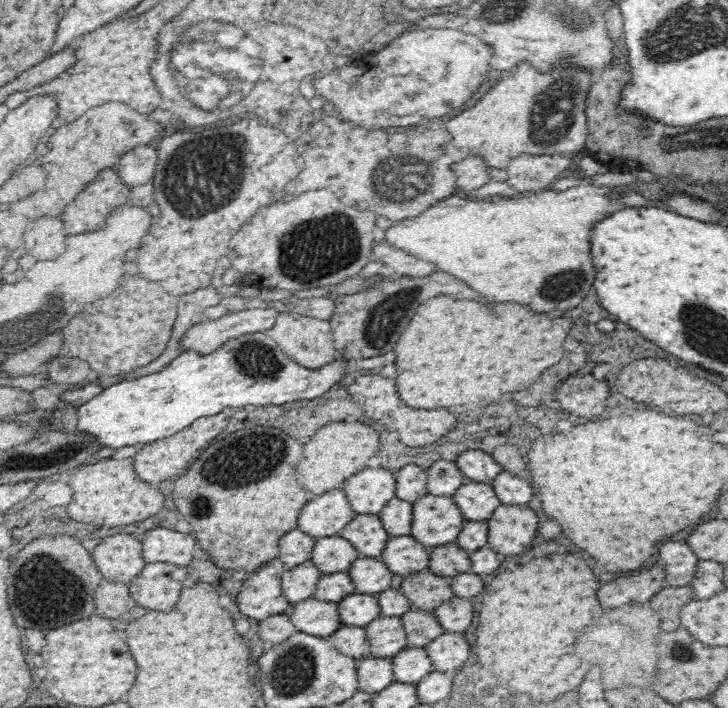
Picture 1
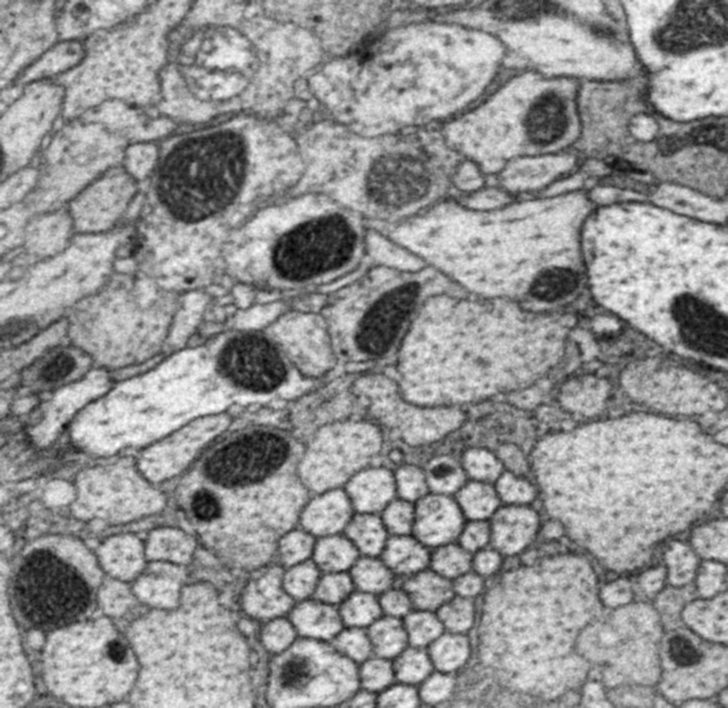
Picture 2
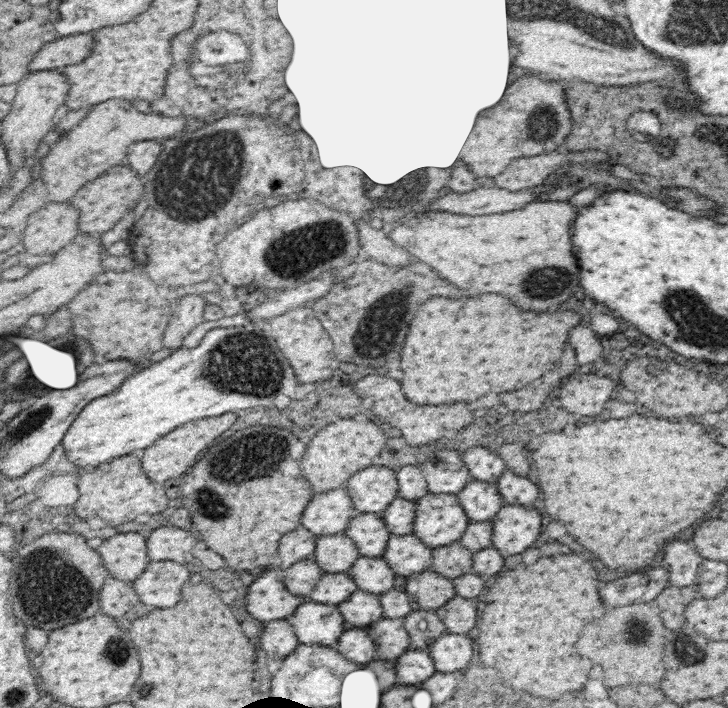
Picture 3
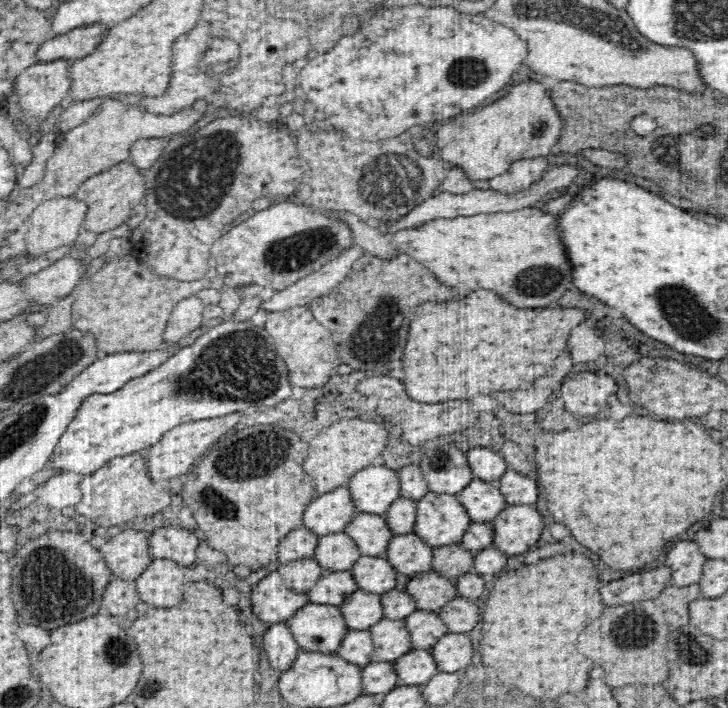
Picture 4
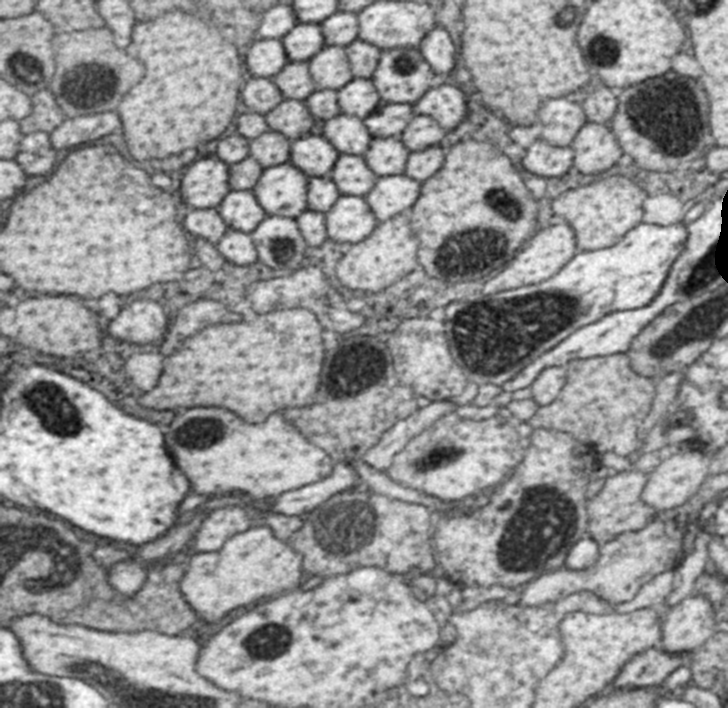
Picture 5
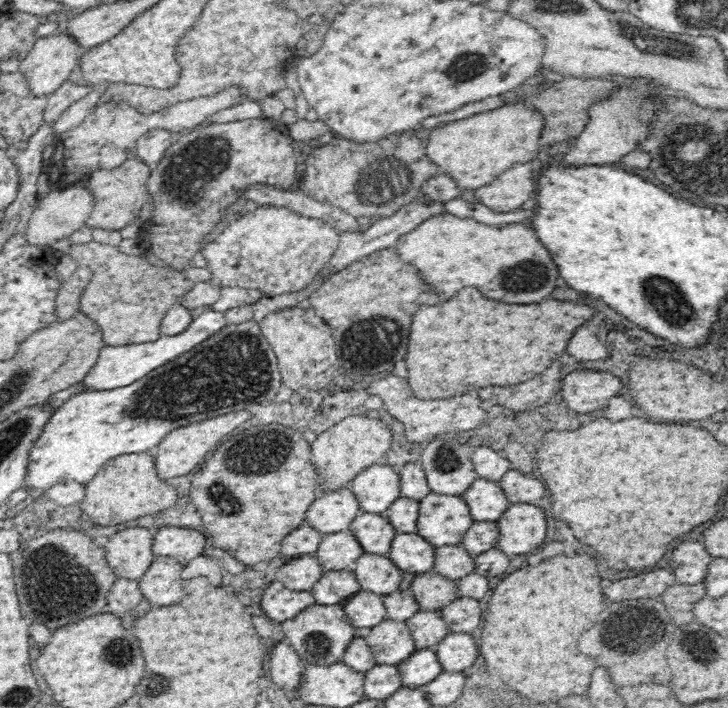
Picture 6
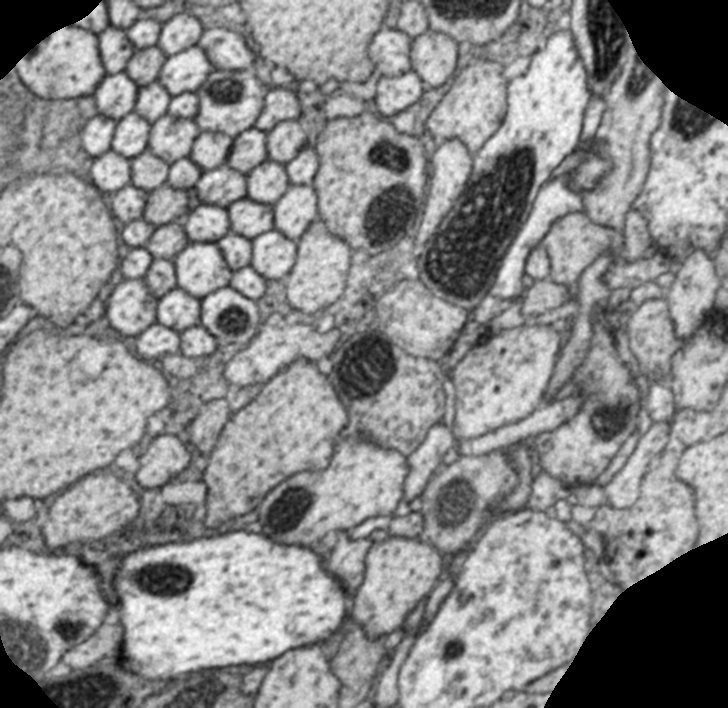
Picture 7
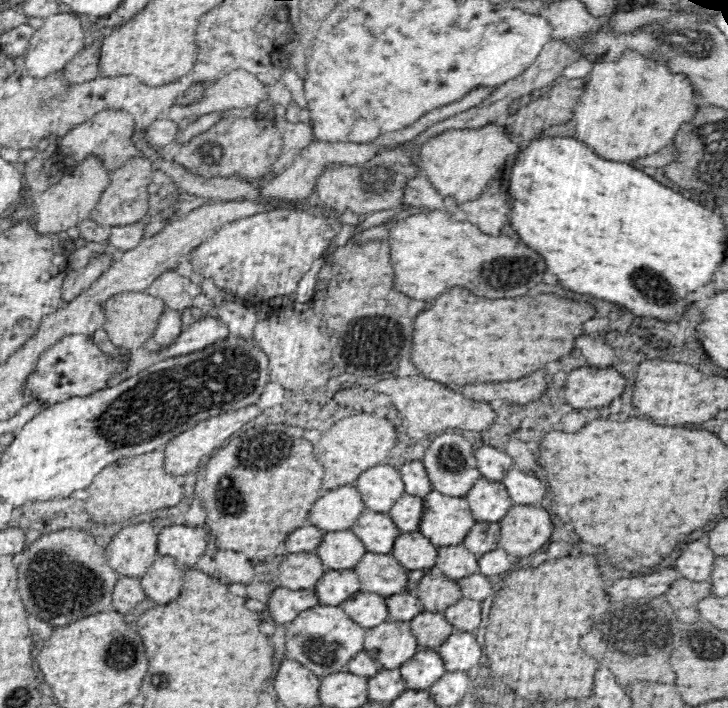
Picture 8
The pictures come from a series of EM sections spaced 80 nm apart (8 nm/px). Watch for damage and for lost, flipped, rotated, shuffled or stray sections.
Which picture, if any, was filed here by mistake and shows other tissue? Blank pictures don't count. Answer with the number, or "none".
none

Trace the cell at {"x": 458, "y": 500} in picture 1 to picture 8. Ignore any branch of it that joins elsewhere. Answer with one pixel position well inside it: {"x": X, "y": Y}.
{"x": 489, "y": 501}

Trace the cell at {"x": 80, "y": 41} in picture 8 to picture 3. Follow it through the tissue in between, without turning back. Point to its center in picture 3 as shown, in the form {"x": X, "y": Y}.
{"x": 31, "y": 118}

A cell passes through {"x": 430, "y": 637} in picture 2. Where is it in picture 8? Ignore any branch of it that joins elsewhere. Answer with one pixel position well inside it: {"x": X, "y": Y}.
{"x": 432, "y": 630}

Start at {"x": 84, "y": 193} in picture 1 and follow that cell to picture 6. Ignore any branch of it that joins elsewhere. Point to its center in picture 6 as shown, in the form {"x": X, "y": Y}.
{"x": 119, "y": 194}

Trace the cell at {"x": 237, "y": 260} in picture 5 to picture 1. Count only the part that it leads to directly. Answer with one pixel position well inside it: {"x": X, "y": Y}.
{"x": 476, "y": 466}

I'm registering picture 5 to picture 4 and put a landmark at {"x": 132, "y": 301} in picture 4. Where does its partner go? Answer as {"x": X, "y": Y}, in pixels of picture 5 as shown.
{"x": 597, "y": 401}

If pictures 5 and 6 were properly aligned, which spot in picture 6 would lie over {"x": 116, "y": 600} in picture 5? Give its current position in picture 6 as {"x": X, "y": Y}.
{"x": 618, "y": 114}

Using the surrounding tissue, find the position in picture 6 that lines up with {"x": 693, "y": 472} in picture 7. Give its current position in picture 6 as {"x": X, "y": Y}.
{"x": 170, "y": 63}

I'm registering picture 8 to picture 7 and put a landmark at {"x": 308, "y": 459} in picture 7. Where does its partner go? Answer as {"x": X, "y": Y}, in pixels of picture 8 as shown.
{"x": 471, "y": 303}

